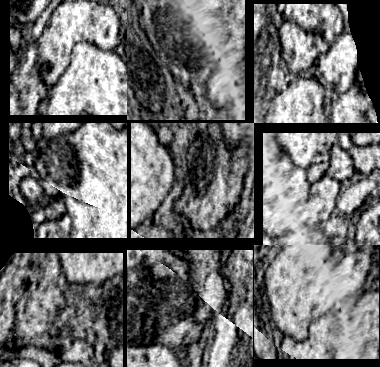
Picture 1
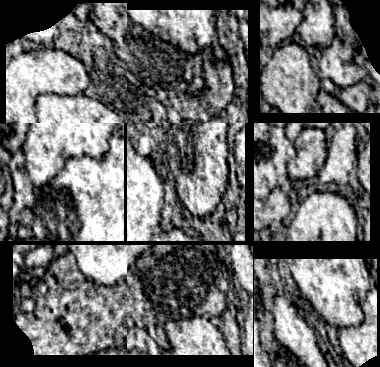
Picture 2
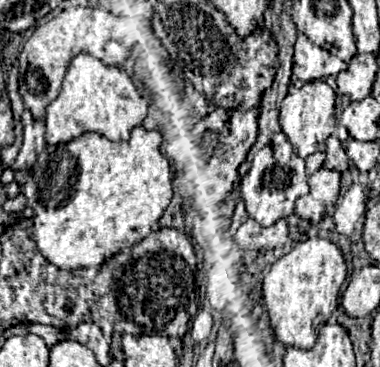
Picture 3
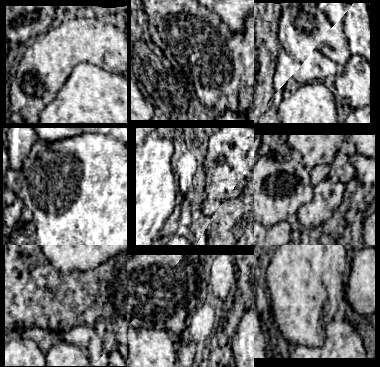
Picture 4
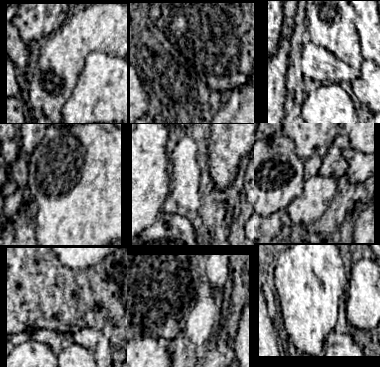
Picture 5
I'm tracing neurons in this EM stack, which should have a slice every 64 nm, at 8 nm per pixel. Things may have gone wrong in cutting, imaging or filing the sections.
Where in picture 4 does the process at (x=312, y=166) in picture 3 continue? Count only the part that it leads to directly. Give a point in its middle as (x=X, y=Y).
(x=319, y=174)

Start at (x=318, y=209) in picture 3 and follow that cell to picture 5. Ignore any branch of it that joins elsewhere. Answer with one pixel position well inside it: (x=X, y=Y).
(x=319, y=193)

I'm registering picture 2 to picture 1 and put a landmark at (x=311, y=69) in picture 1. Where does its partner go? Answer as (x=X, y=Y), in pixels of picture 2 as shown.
(x=289, y=37)

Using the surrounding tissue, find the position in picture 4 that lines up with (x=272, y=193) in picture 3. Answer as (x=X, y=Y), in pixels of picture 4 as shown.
(x=277, y=199)

